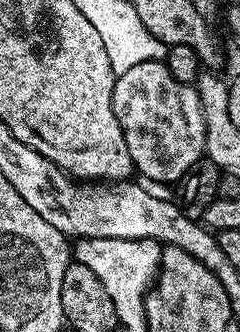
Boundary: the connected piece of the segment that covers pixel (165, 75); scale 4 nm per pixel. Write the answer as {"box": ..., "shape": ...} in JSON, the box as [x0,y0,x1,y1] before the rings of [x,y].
{"box":[112,60,206,185],"shape":[[[162,60],[144,61],[143,63],[136,64],[135,67],[131,67],[129,71],[118,74],[113,82],[112,110],[115,113],[115,117],[119,119],[120,126],[123,129],[123,135],[127,142],[127,149],[131,154],[133,168],[141,177],[155,179],[156,182],[163,182],[171,185],[180,181],[182,175],[184,175],[195,162],[202,160],[206,143],[206,124],[203,123],[202,103],[199,99],[197,88],[193,85],[179,83],[179,81],[171,75],[166,64]]]}

